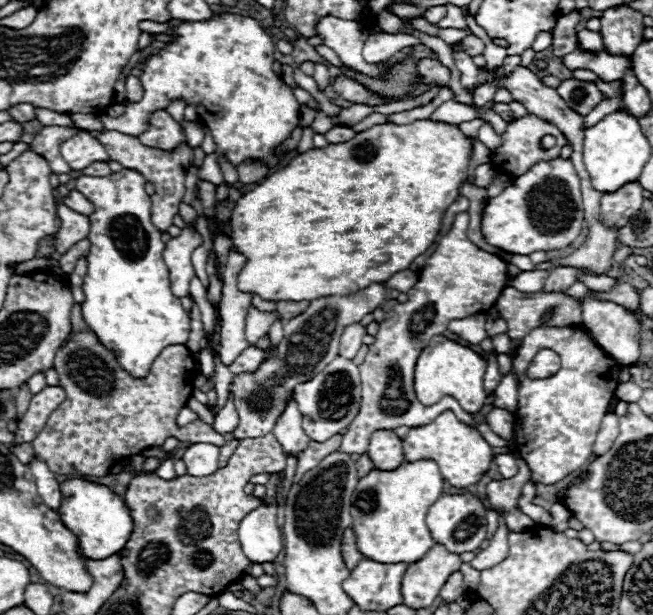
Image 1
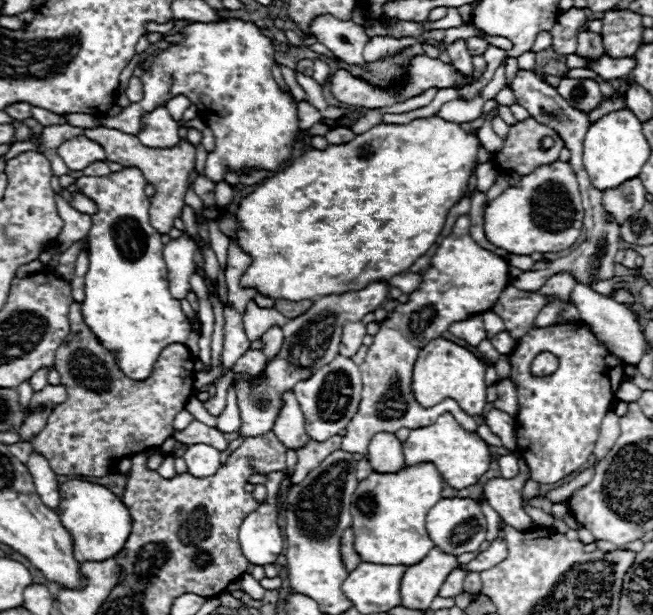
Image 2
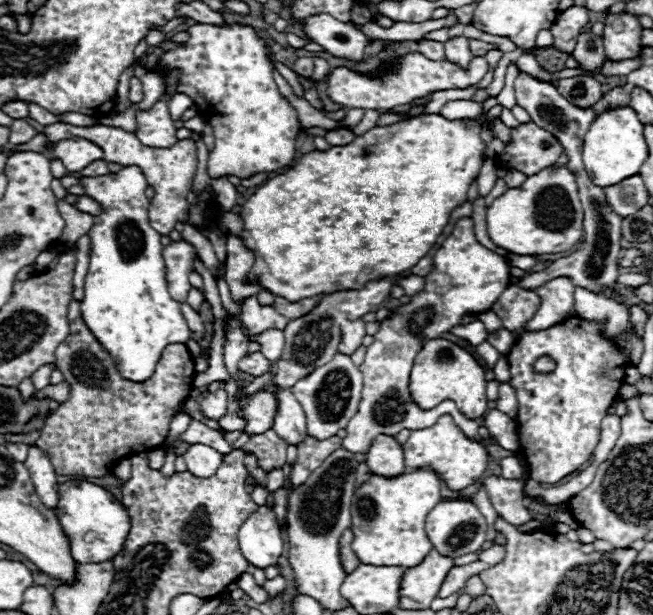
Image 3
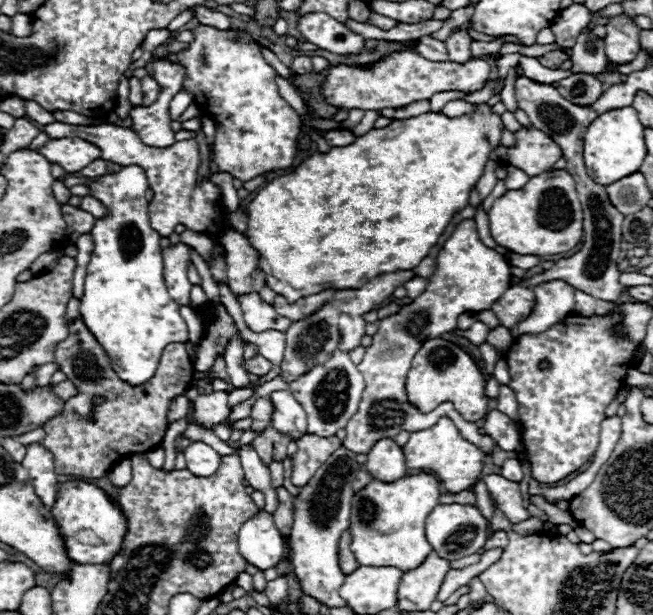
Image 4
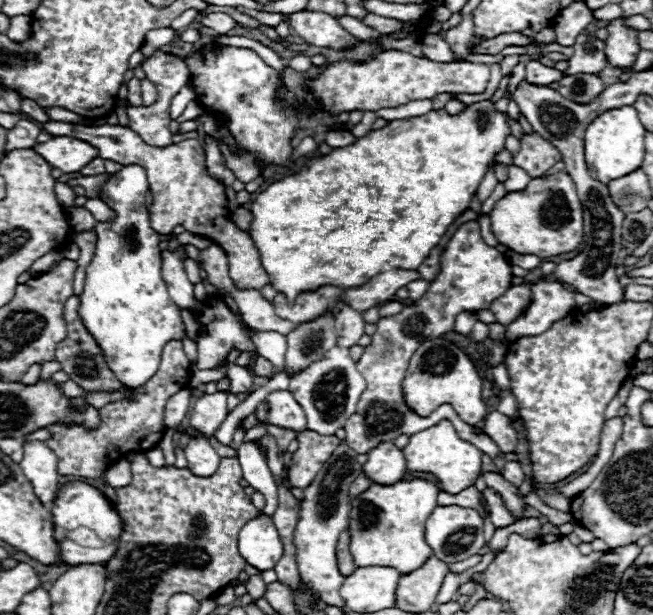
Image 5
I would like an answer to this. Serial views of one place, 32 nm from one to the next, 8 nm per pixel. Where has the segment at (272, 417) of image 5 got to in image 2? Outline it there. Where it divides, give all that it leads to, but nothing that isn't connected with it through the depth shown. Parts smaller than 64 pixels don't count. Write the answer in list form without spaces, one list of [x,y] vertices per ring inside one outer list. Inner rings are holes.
[[[292,392],[284,394],[284,406],[282,406],[282,410],[274,422],[272,432],[276,434],[278,440],[282,440],[282,444],[288,450],[300,450],[310,440],[306,430],[304,430],[302,410],[300,410]]]

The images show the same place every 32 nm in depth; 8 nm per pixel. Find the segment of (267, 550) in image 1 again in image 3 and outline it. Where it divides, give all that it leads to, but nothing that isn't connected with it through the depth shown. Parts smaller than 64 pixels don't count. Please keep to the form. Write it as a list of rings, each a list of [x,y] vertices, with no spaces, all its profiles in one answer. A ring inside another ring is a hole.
[[[274,470],[268,474],[268,490],[274,494],[278,488],[284,486],[284,470]],[[260,506],[254,514],[250,514],[250,518],[246,518],[240,526],[238,544],[242,556],[250,564],[258,568],[274,566],[284,552],[284,538],[280,526],[276,524],[274,510]]]

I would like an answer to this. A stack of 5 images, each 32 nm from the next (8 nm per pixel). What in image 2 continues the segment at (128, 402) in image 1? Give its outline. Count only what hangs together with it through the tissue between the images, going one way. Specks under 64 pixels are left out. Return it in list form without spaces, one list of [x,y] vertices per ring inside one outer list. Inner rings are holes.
[[[74,302],[70,306],[70,336],[66,342],[56,350],[56,362],[54,368],[60,372],[60,384],[64,384],[68,392],[68,400],[62,402],[60,406],[54,408],[50,414],[44,430],[32,440],[32,446],[38,454],[42,454],[48,462],[50,468],[56,474],[82,474],[82,476],[106,476],[110,474],[112,466],[124,458],[124,456],[134,456],[138,452],[144,452],[146,448],[162,446],[166,438],[174,436],[178,442],[184,444],[210,444],[218,450],[224,450],[228,442],[224,440],[224,434],[218,432],[216,428],[210,428],[202,422],[190,422],[186,430],[174,432],[174,416],[182,410],[186,400],[192,394],[192,382],[194,382],[194,356],[184,344],[170,344],[162,354],[158,356],[158,362],[154,364],[154,370],[150,378],[146,380],[132,380],[126,378],[126,374],[118,368],[114,356],[110,350],[106,350],[94,332],[86,326],[82,314],[80,314],[80,304]]]

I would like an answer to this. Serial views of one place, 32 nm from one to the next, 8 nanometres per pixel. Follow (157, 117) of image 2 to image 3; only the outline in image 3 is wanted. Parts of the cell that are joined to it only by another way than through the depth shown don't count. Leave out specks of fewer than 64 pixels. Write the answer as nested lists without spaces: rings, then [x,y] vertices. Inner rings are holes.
[[[168,74],[168,96],[162,98],[154,108],[138,112],[138,132],[136,136],[140,138],[142,144],[154,146],[154,148],[170,148],[178,142],[176,138],[176,126],[174,120],[168,114],[168,100],[174,94],[174,84],[176,84],[176,74]]]

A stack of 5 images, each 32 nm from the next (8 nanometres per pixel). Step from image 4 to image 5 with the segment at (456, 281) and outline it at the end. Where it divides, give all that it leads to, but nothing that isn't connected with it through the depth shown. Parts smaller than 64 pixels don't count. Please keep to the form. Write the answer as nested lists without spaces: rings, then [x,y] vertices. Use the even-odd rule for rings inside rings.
[[[478,222],[462,224],[446,244],[446,250],[442,252],[440,272],[434,280],[430,280],[428,292],[422,298],[418,298],[412,306],[404,306],[400,314],[378,320],[376,324],[378,330],[372,334],[372,344],[366,346],[360,362],[356,364],[358,372],[366,380],[366,390],[360,396],[356,414],[350,416],[344,426],[346,430],[344,442],[358,454],[366,454],[382,440],[394,440],[402,432],[414,434],[438,424],[442,418],[448,418],[458,430],[460,438],[474,442],[474,446],[478,446],[484,454],[494,458],[498,454],[498,446],[486,434],[476,434],[474,430],[476,426],[462,422],[450,404],[438,406],[438,410],[430,416],[418,416],[404,400],[402,382],[404,372],[410,366],[410,358],[418,350],[422,340],[432,340],[450,332],[460,312],[478,312],[490,308],[490,304],[498,296],[502,296],[510,286],[512,286],[512,270],[506,258],[496,248],[484,244]]]

